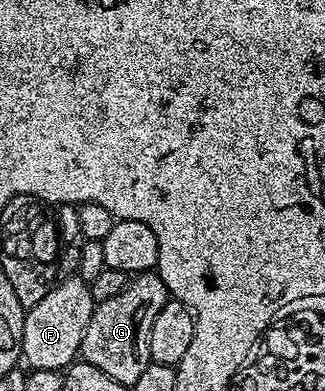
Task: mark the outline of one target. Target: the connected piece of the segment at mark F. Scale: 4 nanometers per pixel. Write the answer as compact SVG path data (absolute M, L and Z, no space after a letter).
M74 276L56 281L44 298L24 313L22 361L28 362L31 370L66 371L80 357L81 340L96 305L90 285L82 278Z

